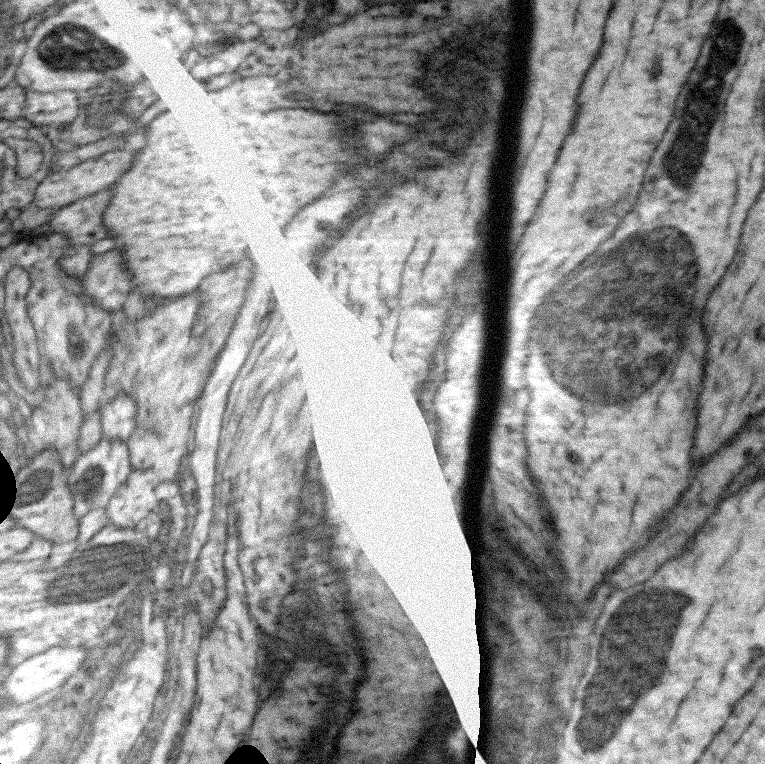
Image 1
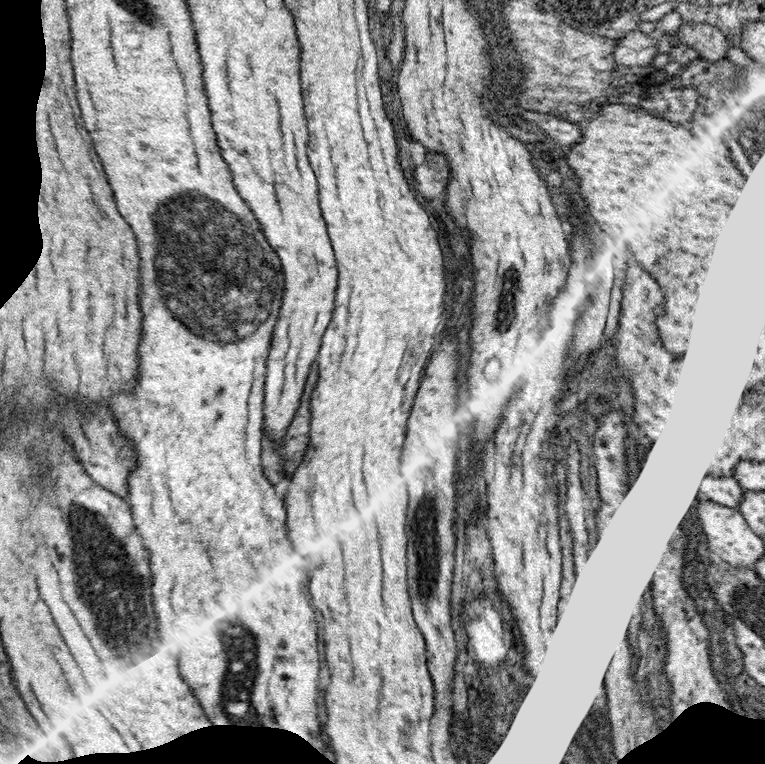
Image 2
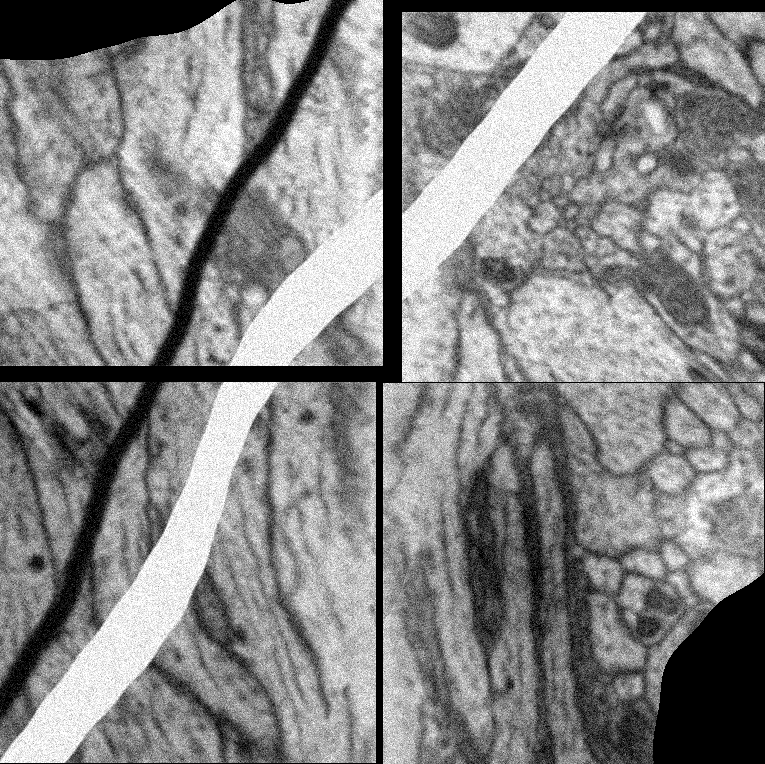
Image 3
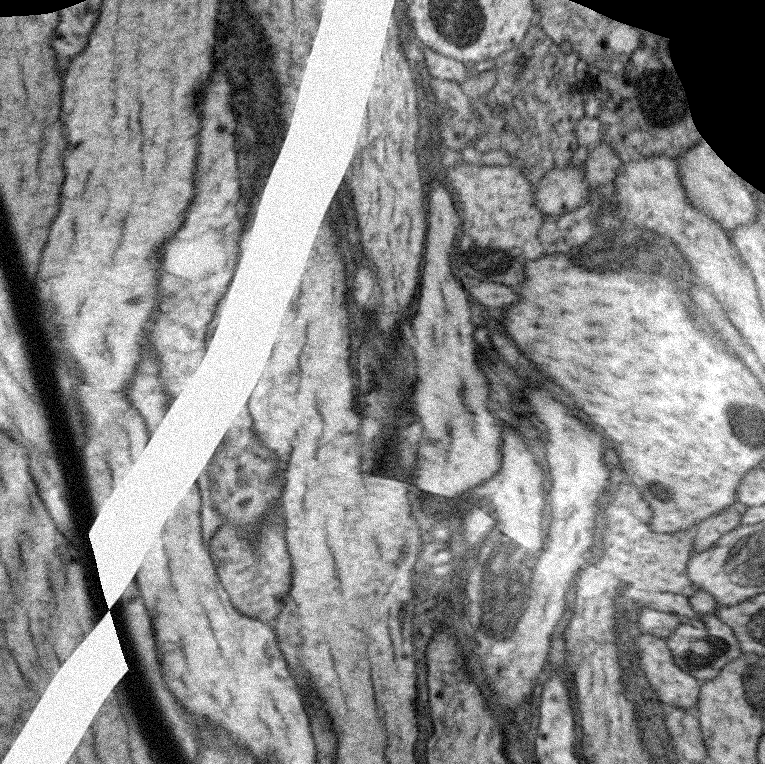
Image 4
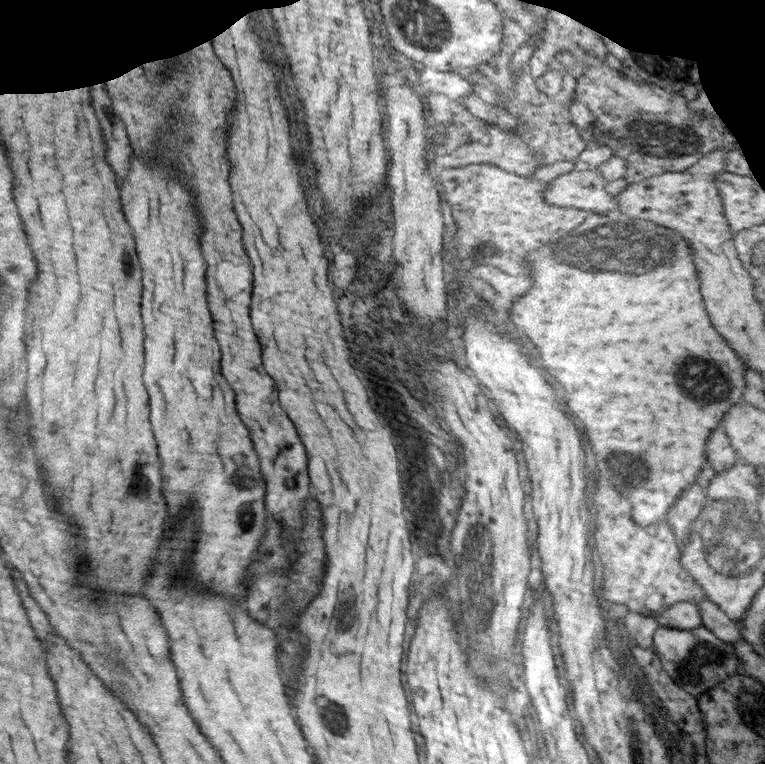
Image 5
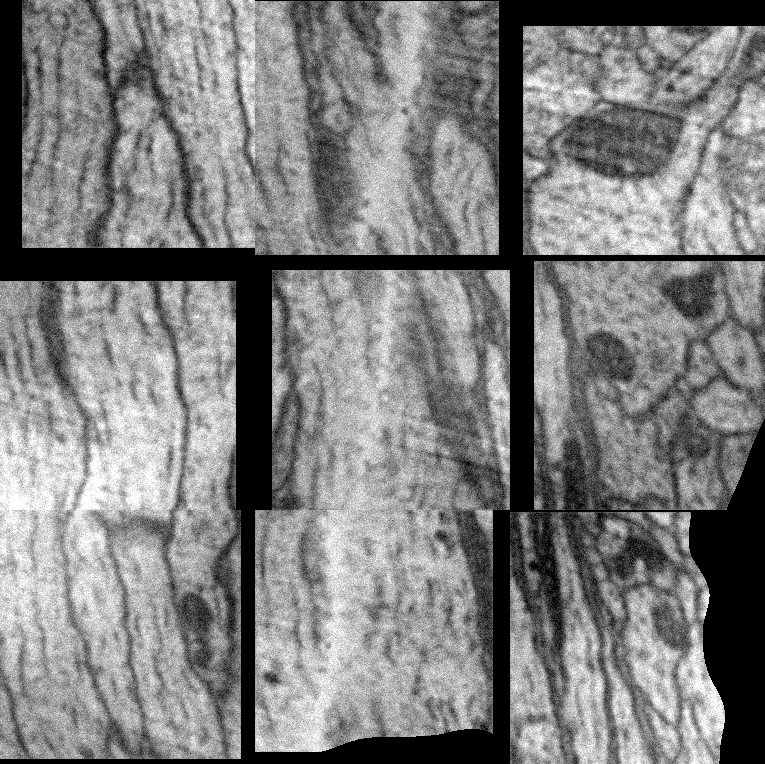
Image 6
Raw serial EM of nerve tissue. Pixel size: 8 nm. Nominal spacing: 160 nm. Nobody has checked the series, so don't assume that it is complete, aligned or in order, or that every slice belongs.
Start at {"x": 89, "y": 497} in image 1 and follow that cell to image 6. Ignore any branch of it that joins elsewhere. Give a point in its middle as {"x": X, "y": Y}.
{"x": 627, "y": 554}

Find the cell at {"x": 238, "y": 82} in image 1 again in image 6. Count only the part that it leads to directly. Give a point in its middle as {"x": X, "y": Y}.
{"x": 605, "y": 214}

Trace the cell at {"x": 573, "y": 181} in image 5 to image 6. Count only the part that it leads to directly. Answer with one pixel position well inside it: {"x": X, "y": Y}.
{"x": 620, "y": 80}

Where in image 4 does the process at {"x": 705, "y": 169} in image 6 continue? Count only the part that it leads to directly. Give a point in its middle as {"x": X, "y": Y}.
{"x": 653, "y": 194}

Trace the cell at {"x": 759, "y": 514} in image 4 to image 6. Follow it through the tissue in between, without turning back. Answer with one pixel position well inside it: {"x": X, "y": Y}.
{"x": 723, "y": 408}

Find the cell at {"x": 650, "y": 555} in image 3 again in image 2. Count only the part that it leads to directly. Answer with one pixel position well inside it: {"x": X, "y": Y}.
{"x": 752, "y": 477}

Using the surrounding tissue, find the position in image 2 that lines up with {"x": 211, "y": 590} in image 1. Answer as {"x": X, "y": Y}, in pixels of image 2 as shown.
{"x": 535, "y": 521}

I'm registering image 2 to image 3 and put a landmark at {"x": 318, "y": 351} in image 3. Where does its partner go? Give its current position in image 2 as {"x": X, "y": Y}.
{"x": 458, "y": 223}

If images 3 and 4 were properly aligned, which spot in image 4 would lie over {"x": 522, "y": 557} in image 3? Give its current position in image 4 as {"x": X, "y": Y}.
{"x": 549, "y": 591}

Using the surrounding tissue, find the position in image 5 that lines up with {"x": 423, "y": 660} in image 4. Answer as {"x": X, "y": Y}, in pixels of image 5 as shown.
{"x": 419, "y": 691}

